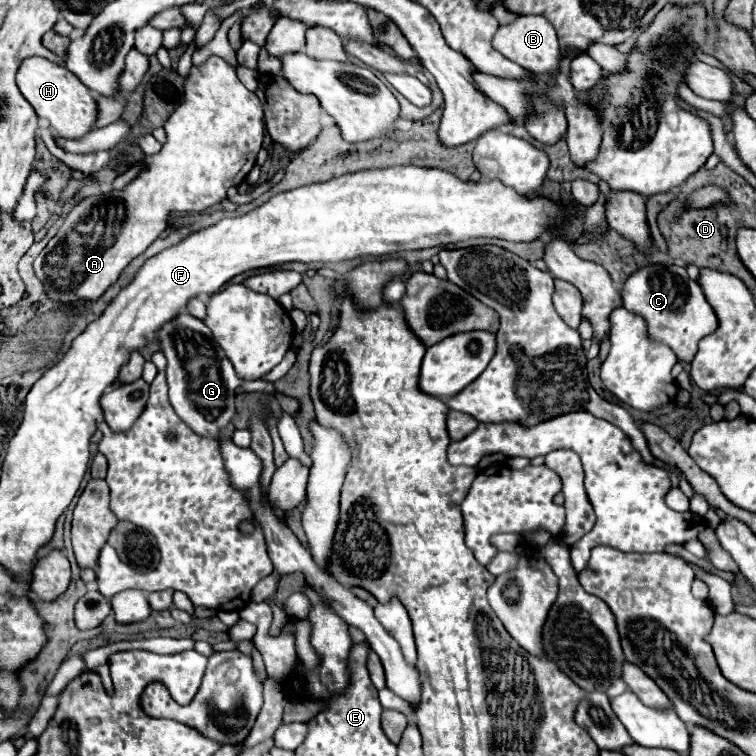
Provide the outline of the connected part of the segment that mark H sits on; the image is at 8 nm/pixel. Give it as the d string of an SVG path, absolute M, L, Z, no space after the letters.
M30 57L30 59L24 59L24 63L20 65L16 81L18 81L22 95L34 107L34 111L40 117L50 121L50 125L58 137L80 139L96 125L98 105L96 105L90 89L84 87L84 83L80 83L76 79L76 75L72 75L66 67L56 65L44 57Z

